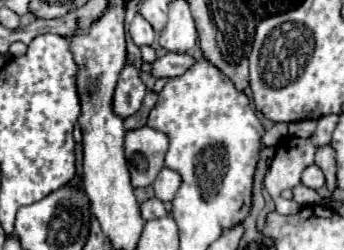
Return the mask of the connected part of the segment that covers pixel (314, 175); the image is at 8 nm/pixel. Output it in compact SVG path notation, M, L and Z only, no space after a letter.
M316 164L308 166L308 168L304 170L304 174L302 174L302 184L304 184L306 188L312 188L312 190L322 188L322 186L324 186L324 174L322 174L322 170L320 170Z

